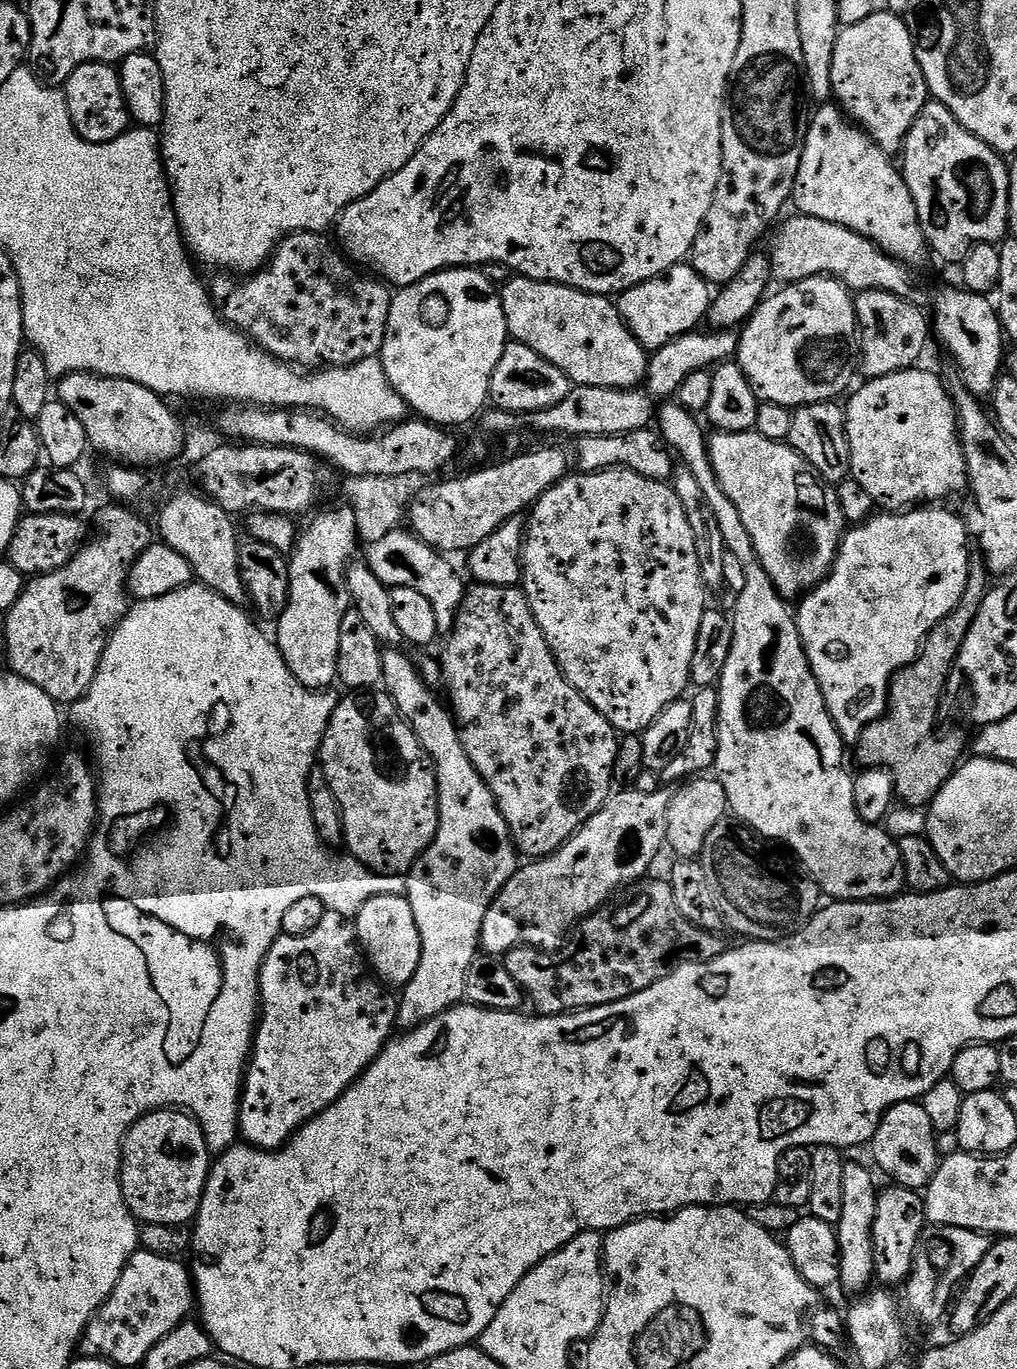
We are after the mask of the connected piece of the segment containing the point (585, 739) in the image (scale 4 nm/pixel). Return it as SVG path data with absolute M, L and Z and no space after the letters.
M476 584L469 587L464 593L464 601L456 615L452 631L447 633L446 640L448 640L448 645L444 648L444 660L442 659L442 684L445 689L448 687L446 700L460 731L462 746L466 746L466 758L470 758L474 770L478 770L482 782L486 782L486 786L490 786L490 794L494 794L502 818L506 818L512 841L516 844L517 853L521 857L528 856L524 858L550 856L560 849L591 816L598 814L600 807L608 801L609 796L613 795L614 777L612 771L621 737L615 726L598 710L594 710L594 706L590 706L588 699L564 677L564 671L558 666L534 614L530 610L530 602L519 587L503 588L489 584Z

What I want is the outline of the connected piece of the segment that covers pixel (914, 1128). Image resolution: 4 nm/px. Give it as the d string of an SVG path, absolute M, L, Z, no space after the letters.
M907 1100L894 1105L880 1119L878 1130L870 1141L870 1149L872 1148L872 1156L876 1159L877 1165L875 1164L875 1167L877 1169L880 1167L892 1179L889 1181L893 1185L901 1188L924 1190L934 1178L936 1167L940 1165L942 1159L942 1152L936 1149L936 1128L932 1125L932 1120L934 1120L933 1113L929 1112L923 1103L914 1100Z

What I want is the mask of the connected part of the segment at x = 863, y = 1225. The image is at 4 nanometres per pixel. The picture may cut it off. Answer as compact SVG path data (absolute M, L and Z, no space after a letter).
M845 1163L842 1170L842 1218L834 1226L840 1251L839 1287L848 1292L860 1292L856 1294L867 1293L868 1283L874 1280L874 1217L880 1192L872 1177L873 1169L869 1168L864 1164Z

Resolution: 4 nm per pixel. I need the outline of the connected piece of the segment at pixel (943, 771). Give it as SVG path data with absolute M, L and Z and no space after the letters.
M973 559L968 569L966 590L958 606L946 618L942 618L942 622L938 622L934 630L930 630L915 662L893 676L892 684L888 687L887 710L880 719L866 726L860 739L855 741L857 762L864 764L860 766L865 769L883 768L890 773L896 784L896 800L901 805L927 809L965 759L963 734L936 732L936 715L942 712L948 678L956 665L966 630L970 630L978 610L982 610L982 602L989 587L988 567L983 559Z

